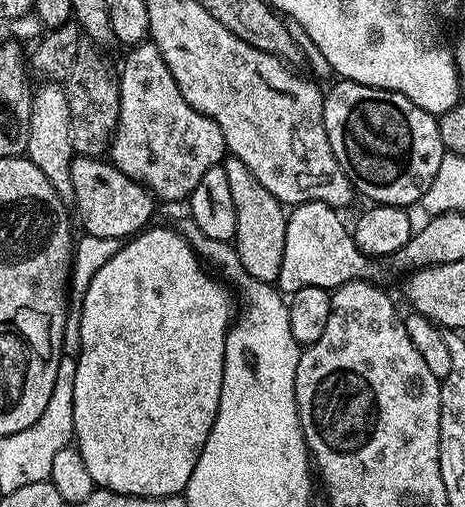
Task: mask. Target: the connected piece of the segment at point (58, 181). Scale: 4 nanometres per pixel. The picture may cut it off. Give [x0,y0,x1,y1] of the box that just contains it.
[25,83,76,202]

